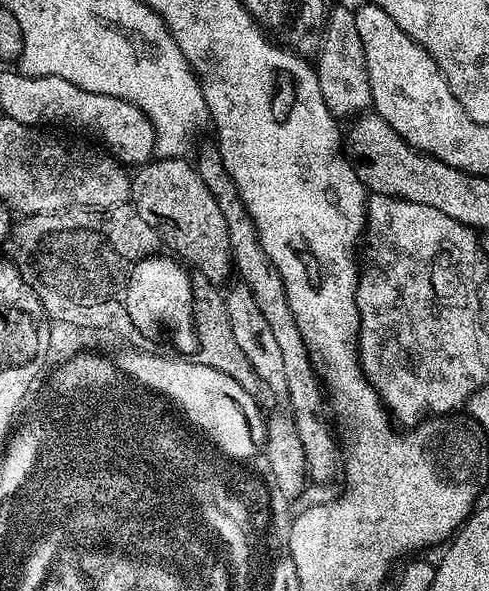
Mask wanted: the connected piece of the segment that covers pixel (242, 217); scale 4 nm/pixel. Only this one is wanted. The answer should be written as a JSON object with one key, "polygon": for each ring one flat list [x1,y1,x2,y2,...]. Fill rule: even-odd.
{"polygon":[[209,142,195,149,194,165,205,182,206,187,213,194,226,220,226,230,229,231,229,249,232,252,232,262,235,271,240,271,239,279,250,291,266,322,274,334,276,345,282,353,284,372,286,373,286,390,288,396,286,406,292,411,292,424,296,427,296,440,300,443,300,452,304,455,304,468,312,484,327,484,338,472,338,444,332,441,328,433,328,426,320,417,320,396,322,400,322,386,318,381,317,371,314,369,312,357,308,354,308,347,302,338,302,330,298,330,298,322,294,322,294,310,290,310,290,302,286,298,286,286,278,274,278,270,262,250,262,242,242,198,238,194,238,186,234,178,226,170,220,157,219,147]]}

